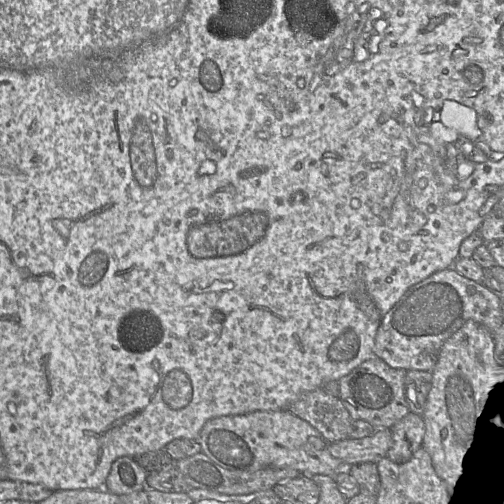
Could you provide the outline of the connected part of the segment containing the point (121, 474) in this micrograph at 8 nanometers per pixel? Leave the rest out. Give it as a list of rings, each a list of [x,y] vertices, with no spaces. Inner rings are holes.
[[[119,457],[111,465],[104,489],[116,495],[144,490],[146,474],[132,457]]]

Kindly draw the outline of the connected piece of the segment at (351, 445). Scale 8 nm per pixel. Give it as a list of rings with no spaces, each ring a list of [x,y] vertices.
[[[379,428],[373,436],[361,439],[348,438],[330,443],[329,451],[345,464],[378,462],[387,457],[392,446],[392,433],[389,428]]]

